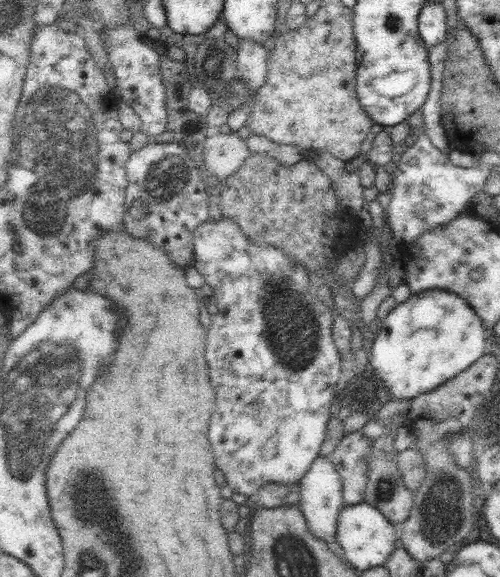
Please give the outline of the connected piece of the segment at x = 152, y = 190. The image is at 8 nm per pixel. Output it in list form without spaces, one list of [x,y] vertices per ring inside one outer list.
[[[151,140],[139,150],[130,155],[126,163],[126,200],[123,218],[126,230],[135,239],[145,239],[154,246],[162,247],[167,255],[180,267],[193,270],[194,247],[193,236],[201,223],[212,218],[209,199],[207,198],[206,179],[204,171],[196,166],[186,149],[177,142],[161,142]]]

